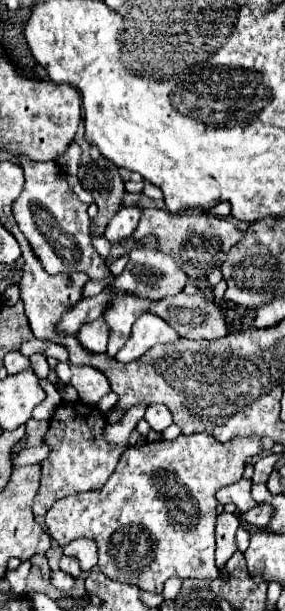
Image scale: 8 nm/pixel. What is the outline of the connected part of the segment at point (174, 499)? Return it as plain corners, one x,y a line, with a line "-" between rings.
181,433
173,441
129,447
103,489
59,499
47,511
45,525
61,547
79,537
95,539
101,573
143,591
161,593
169,577
217,579
215,491
239,481
245,459
261,451
259,437
219,443
207,433

